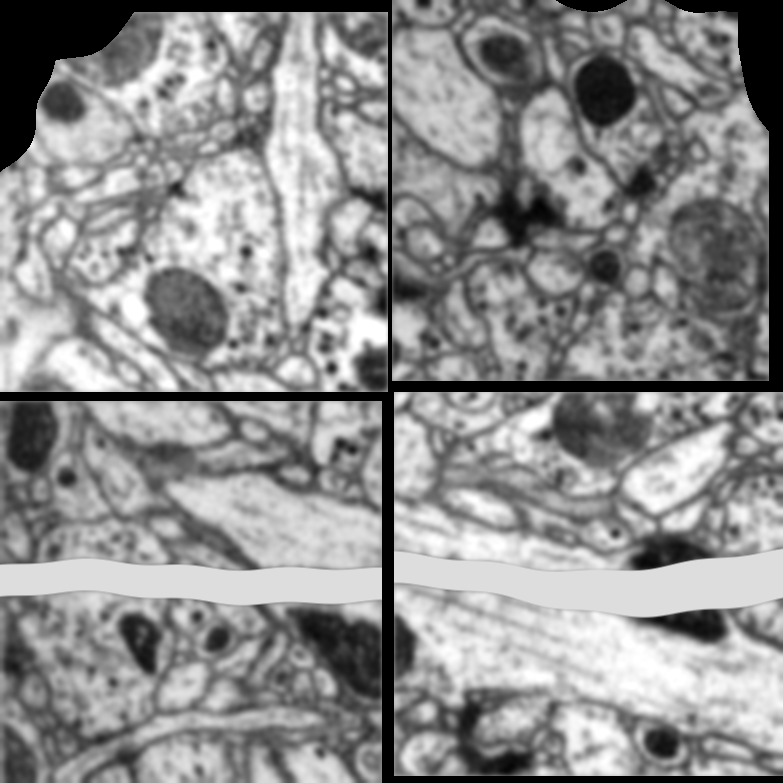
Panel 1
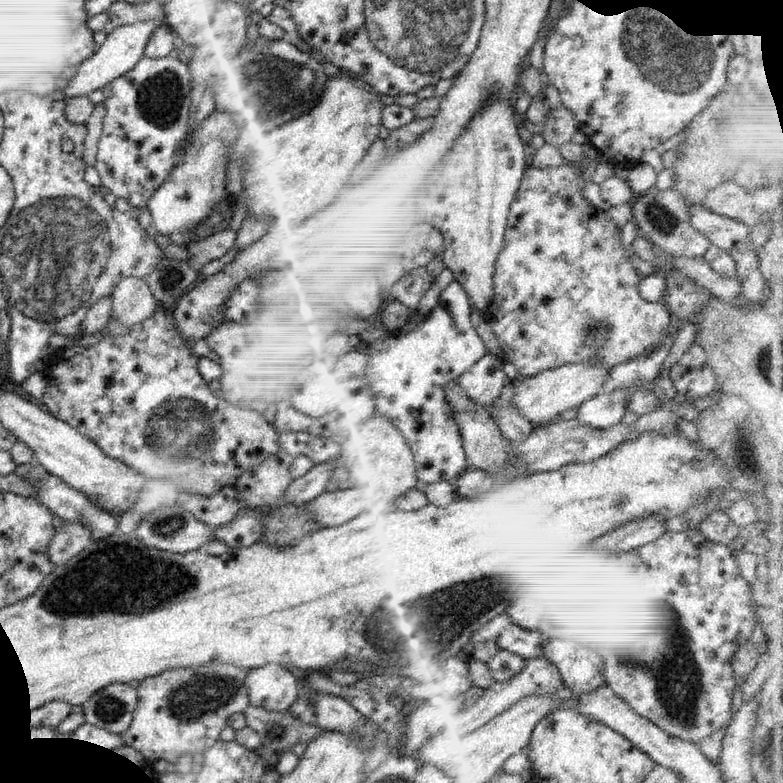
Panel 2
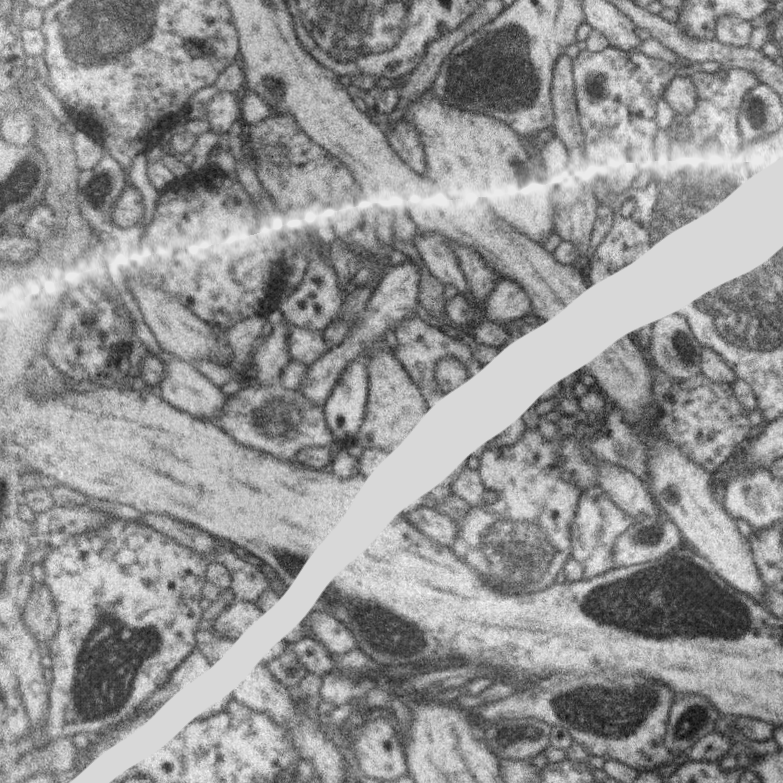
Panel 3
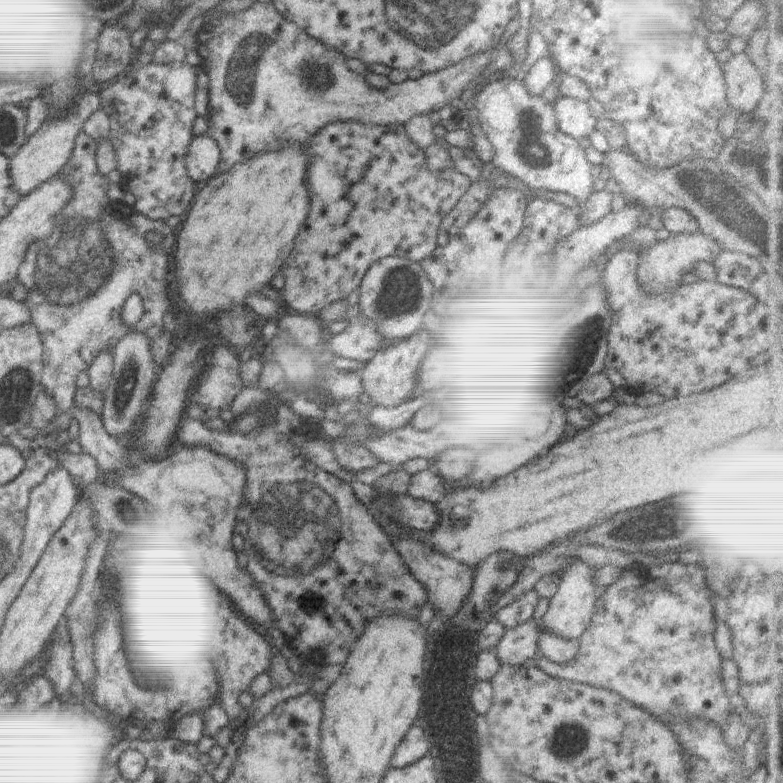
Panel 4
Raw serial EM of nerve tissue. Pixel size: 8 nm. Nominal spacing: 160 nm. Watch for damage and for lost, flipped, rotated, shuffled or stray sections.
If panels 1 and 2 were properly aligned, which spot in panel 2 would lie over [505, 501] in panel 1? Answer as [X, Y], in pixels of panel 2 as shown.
[276, 512]

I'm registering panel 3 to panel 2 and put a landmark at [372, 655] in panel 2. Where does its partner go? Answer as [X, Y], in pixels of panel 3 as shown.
[427, 677]

